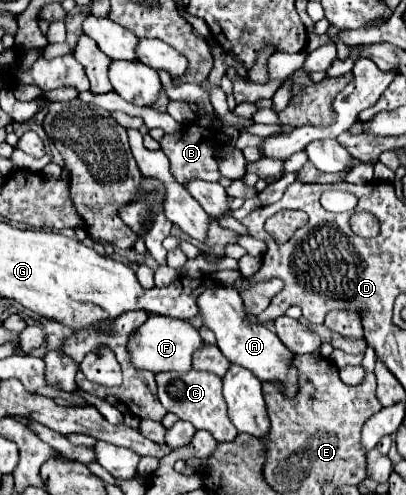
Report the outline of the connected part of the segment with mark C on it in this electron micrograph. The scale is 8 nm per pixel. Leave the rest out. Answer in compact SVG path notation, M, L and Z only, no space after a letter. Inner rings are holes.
M163 371L155 375L157 387L159 387L159 401L161 405L175 413L179 419L185 419L195 425L195 429L209 431L217 441L233 441L237 437L237 429L233 429L233 423L227 417L227 405L221 393L221 377L209 371Z

